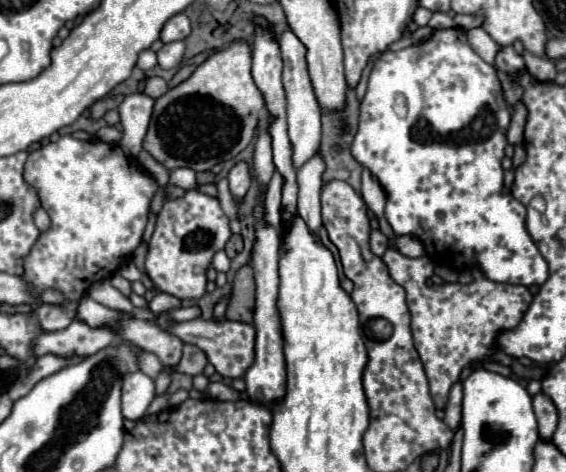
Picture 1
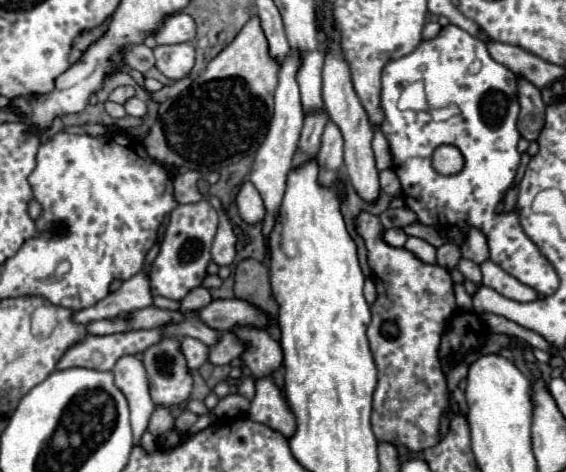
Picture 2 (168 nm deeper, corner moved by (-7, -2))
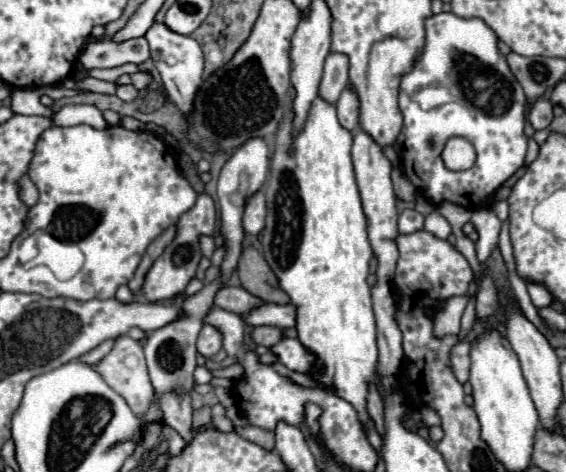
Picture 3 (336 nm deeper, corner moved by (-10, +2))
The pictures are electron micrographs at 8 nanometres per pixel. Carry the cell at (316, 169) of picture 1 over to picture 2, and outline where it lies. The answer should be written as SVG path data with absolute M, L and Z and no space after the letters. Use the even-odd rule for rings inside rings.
M329 121L325 125L323 137L321 137L321 147L317 153L317 161L321 165L321 175L319 175L321 183L323 185L335 183L339 167L343 163L343 135L333 121Z

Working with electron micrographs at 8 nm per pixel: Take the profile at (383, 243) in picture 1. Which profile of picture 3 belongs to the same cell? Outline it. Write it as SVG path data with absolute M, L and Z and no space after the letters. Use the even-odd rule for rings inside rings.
M406 209L398 219L398 231L404 235L420 231L422 227L424 227L424 217L414 209Z

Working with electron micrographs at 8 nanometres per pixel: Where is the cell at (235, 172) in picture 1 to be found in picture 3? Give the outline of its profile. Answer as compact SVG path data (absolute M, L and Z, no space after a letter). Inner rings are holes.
M256 191L246 203L242 225L244 231L250 235L258 235L264 229L264 219L266 219L266 203L264 203L264 191Z

